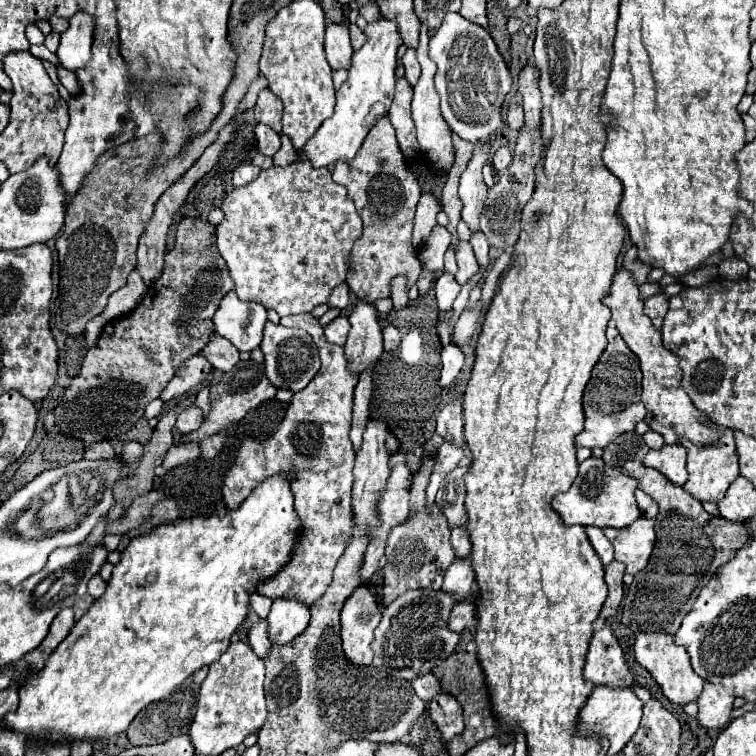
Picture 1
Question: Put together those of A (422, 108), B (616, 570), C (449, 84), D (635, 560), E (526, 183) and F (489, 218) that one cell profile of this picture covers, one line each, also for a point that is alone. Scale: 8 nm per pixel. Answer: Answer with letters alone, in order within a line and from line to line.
A
B
C
D
E F

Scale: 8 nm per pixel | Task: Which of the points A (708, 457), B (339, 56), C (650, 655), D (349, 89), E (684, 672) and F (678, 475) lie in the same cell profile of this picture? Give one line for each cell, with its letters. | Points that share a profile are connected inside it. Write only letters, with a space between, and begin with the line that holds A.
A
B
C E
D
F

